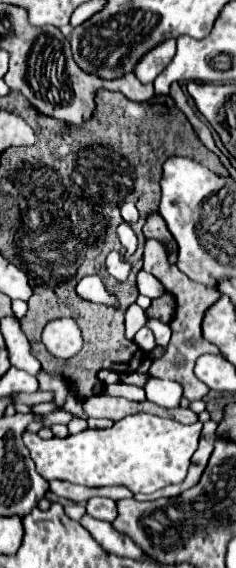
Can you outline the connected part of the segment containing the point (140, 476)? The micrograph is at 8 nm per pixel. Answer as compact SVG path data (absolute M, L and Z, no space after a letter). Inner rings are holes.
M132 414L114 422L108 430L84 430L76 436L42 440L38 434L24 432L24 444L36 464L36 472L46 480L68 480L82 486L126 486L134 494L152 494L168 484L186 478L192 454L198 448L202 422L192 426L152 414Z

